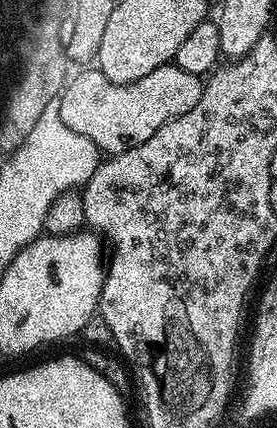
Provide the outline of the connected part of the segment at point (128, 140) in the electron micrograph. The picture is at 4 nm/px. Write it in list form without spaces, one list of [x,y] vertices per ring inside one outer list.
[[[168,63],[157,67],[157,71],[149,71],[145,79],[137,79],[133,83],[113,83],[105,79],[105,75],[97,67],[87,67],[84,73],[79,73],[66,82],[65,88],[59,94],[57,100],[61,119],[65,119],[68,127],[73,127],[77,135],[85,135],[104,154],[114,155],[124,153],[149,139],[165,123],[185,115],[185,111],[193,111],[197,107],[197,99],[201,99],[205,84],[203,77],[189,75],[189,71],[181,71],[174,63]]]

